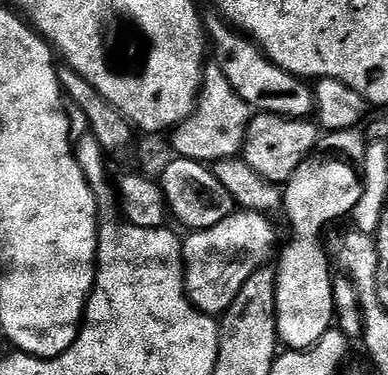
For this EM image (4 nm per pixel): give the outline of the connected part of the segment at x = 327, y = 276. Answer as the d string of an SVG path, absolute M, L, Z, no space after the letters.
M356 128L334 131L320 138L320 145L307 155L305 161L294 170L283 187L283 215L291 222L291 241L284 247L275 263L275 315L278 321L280 342L292 351L307 351L332 328L335 321L334 278L326 246L321 245L321 235L330 223L354 214L363 192L362 172L357 164L366 154L364 134Z

